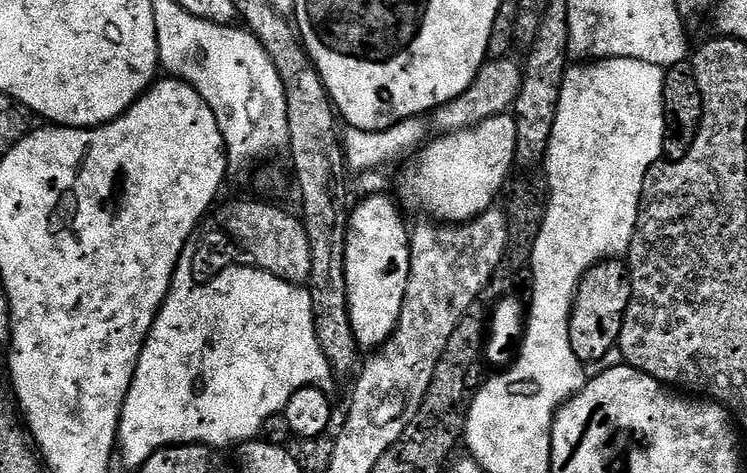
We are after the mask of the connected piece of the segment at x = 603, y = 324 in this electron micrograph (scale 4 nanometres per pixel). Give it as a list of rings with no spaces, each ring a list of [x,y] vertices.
[[[620,262],[595,264],[577,286],[572,299],[567,347],[577,361],[600,360],[608,351],[617,347],[624,311],[628,305],[630,280]]]

